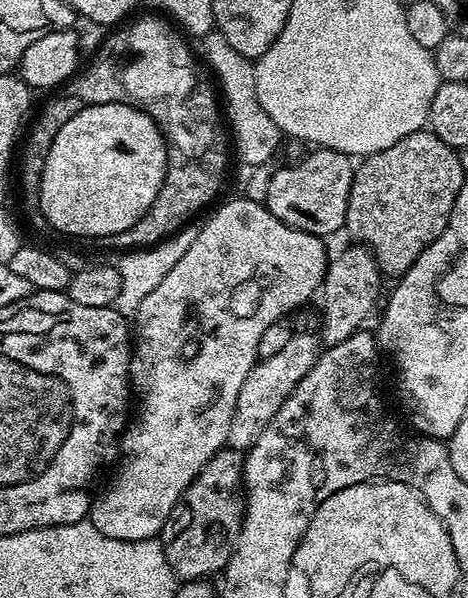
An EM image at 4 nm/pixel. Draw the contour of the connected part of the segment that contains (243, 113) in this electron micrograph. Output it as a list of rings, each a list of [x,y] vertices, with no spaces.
[[[216,29],[200,36],[199,43],[210,69],[217,74],[215,83],[219,88],[223,119],[231,136],[232,150],[237,150],[237,155],[246,163],[246,168],[266,166],[270,162],[269,158],[276,153],[277,146],[283,142],[283,136],[279,125],[275,125],[275,121],[267,117],[263,105],[259,105],[259,93],[255,93],[253,63],[247,57],[243,57],[243,53],[235,53],[235,49],[231,49],[230,43],[227,42],[227,37],[223,37]]]

